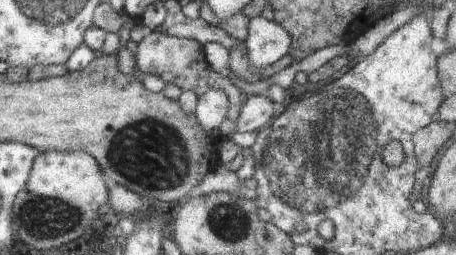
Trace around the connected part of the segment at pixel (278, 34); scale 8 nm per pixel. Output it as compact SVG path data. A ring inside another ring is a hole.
M262 16L250 19L246 38L247 58L255 68L263 70L275 64L288 54L290 46L291 37L280 24Z

